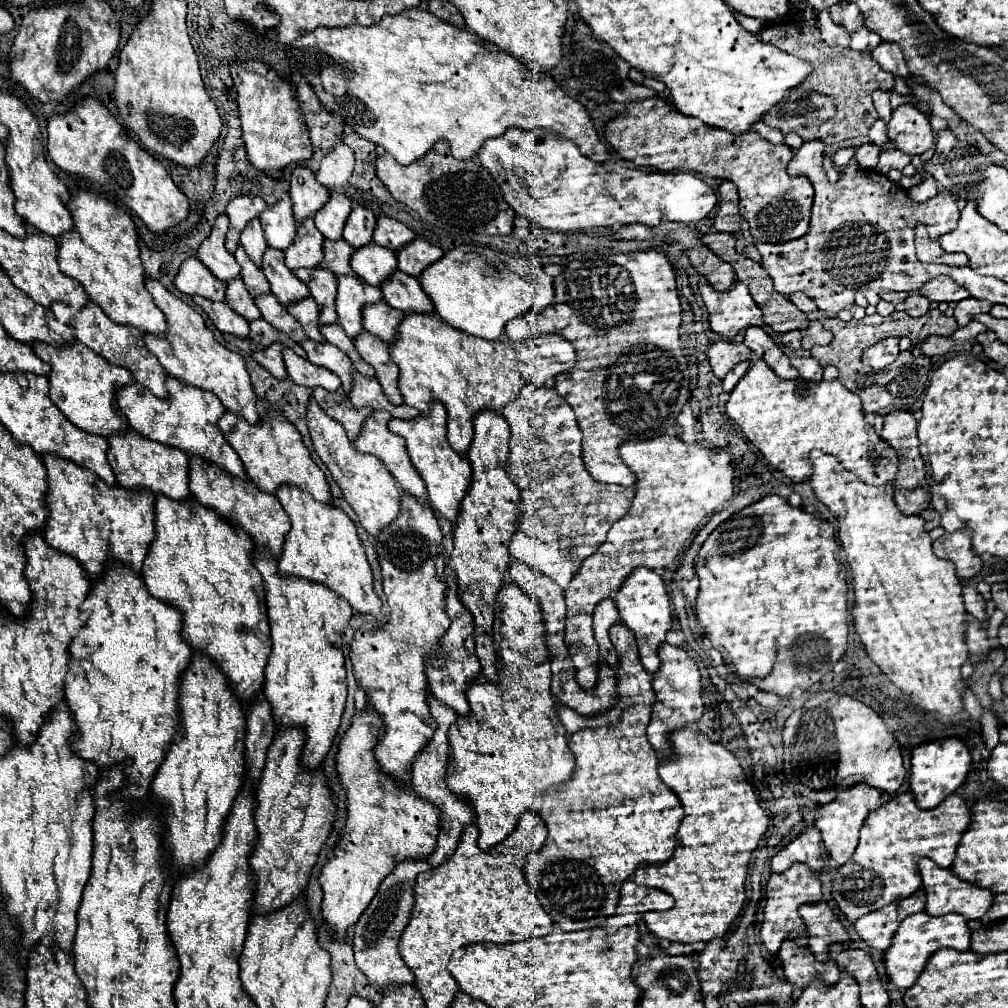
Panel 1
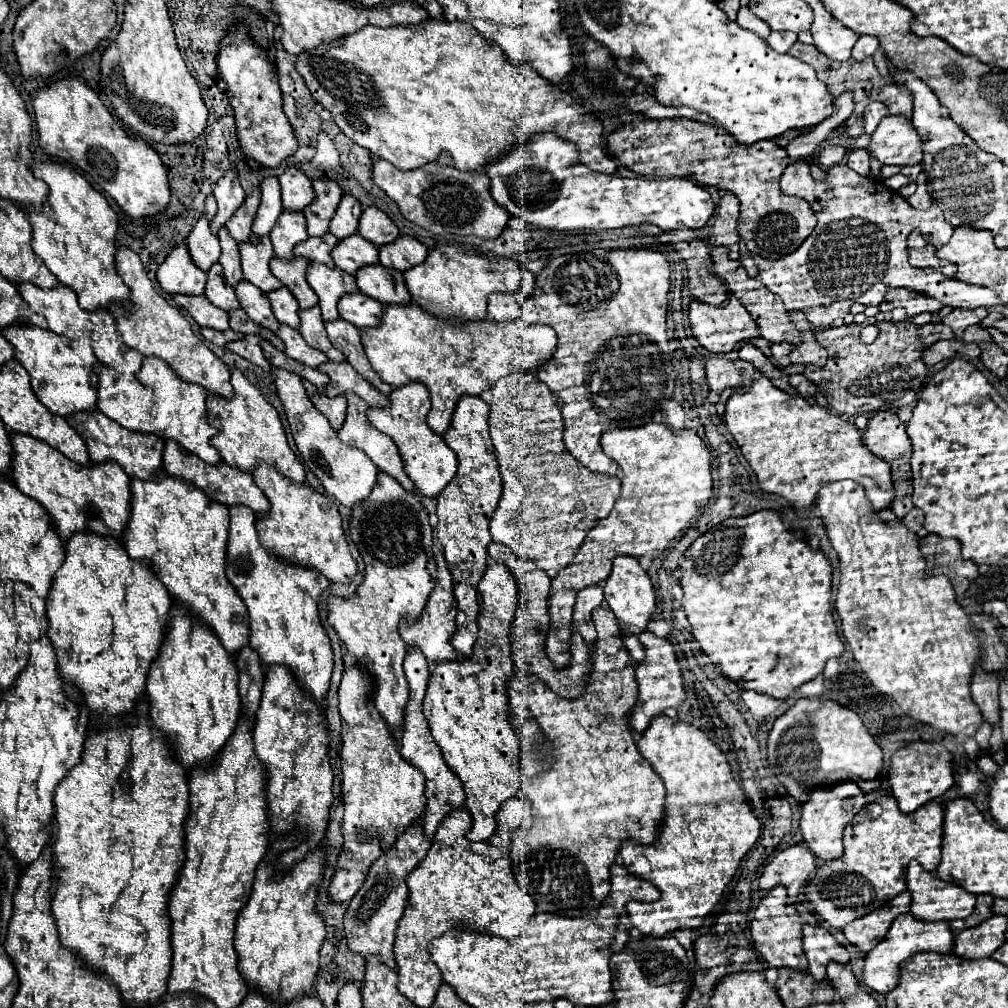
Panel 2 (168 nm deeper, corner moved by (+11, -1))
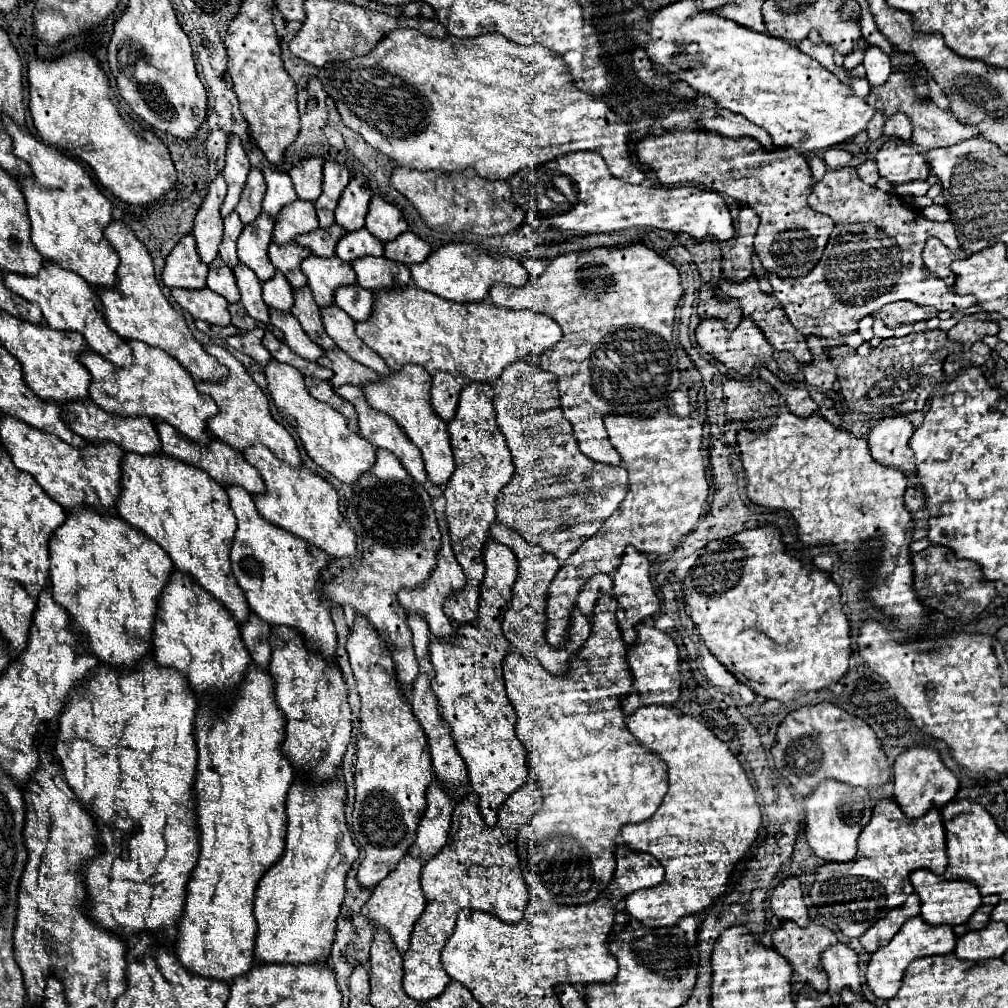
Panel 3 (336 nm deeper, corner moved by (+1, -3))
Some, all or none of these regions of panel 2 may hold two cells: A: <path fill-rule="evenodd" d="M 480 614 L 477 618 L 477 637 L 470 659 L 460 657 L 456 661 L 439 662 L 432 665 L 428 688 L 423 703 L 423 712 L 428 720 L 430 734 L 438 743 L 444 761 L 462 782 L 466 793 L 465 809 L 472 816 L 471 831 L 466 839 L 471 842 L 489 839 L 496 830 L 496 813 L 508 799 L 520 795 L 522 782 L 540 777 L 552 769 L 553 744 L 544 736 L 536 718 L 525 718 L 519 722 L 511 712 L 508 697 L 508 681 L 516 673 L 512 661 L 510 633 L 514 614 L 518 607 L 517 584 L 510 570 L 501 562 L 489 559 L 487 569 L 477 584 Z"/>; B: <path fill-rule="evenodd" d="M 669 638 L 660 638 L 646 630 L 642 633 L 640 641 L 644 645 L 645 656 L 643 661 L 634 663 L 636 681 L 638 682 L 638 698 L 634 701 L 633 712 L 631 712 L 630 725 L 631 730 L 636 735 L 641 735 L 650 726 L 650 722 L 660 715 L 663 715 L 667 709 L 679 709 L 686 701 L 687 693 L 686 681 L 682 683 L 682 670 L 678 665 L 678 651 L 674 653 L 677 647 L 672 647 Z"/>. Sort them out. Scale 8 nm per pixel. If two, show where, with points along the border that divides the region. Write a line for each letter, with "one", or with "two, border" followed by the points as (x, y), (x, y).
A: one
B: one

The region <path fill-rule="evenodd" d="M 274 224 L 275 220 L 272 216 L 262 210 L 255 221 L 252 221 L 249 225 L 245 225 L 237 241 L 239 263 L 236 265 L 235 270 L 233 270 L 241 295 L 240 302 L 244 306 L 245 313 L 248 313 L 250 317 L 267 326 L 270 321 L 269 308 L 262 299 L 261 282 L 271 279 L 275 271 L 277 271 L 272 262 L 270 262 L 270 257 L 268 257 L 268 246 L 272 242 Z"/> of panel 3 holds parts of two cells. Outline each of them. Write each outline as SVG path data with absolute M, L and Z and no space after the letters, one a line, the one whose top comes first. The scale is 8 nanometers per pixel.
M264 210L249 225L245 225L237 241L239 262L252 269L260 282L271 279L276 268L268 257L275 220Z
M241 262L236 265L233 272L241 295L240 302L244 306L245 313L268 326L270 321L269 308L262 299L260 279L256 277L252 269Z

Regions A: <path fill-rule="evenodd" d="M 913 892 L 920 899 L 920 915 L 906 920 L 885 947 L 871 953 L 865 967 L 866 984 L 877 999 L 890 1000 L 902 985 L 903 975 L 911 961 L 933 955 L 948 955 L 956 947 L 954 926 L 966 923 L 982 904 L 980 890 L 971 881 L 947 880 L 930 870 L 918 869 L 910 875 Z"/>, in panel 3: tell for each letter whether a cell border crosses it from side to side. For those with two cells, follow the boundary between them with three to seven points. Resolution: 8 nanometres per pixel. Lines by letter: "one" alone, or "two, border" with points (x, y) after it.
A: two, border (919, 915), (929, 924), (948, 924), (952, 927)

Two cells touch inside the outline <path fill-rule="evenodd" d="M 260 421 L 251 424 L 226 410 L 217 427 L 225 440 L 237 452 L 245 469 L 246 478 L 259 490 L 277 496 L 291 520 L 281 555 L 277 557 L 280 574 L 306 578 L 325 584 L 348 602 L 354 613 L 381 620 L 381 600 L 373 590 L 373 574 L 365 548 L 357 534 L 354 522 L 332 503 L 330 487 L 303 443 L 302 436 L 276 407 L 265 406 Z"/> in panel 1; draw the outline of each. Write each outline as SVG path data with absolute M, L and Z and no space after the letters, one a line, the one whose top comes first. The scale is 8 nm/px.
M265 406L264 409L265 414L262 410L258 423L251 424L240 414L230 410L226 410L217 422L217 427L221 429L225 440L237 452L243 463L246 478L254 482L254 486L259 490L268 494L274 494L282 485L294 485L301 487L318 502L332 503L325 474L312 460L297 428L276 407Z
M282 485L274 495L291 520L281 555L277 557L280 574L325 584L344 598L354 613L371 616L379 622L383 618L381 600L373 590L371 565L351 518L338 506L318 502L298 486Z

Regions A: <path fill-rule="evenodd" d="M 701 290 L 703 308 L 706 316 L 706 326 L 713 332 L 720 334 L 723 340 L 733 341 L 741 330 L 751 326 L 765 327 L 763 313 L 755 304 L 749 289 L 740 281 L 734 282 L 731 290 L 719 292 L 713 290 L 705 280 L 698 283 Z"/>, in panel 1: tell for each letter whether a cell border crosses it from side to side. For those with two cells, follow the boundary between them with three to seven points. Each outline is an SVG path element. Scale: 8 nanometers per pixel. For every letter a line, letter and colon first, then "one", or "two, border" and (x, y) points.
A: one

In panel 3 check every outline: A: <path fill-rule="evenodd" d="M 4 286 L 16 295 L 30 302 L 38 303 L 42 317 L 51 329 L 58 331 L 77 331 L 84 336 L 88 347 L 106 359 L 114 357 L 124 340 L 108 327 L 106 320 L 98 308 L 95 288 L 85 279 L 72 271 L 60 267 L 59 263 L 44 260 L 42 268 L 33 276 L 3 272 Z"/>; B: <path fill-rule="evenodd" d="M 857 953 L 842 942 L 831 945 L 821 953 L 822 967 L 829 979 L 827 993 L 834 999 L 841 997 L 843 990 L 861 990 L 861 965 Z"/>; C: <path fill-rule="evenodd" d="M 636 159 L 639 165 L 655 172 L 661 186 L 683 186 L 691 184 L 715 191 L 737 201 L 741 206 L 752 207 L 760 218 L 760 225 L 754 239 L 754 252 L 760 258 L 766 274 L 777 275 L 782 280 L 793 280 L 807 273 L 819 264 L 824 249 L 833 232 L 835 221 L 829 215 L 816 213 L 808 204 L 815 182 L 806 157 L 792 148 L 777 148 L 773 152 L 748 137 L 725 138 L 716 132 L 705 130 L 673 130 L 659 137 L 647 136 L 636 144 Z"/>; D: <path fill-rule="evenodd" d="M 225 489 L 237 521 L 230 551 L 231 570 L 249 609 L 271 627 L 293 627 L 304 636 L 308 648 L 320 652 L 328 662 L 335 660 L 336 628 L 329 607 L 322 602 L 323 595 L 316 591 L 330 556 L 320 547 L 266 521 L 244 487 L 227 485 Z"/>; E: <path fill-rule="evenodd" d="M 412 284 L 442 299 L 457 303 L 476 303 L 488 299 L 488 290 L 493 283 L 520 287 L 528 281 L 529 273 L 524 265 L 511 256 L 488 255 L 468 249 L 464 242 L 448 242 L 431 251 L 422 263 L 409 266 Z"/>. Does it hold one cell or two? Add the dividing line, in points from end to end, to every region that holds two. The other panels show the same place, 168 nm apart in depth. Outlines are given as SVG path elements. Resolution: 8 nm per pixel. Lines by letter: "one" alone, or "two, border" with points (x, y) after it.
A: one
B: one
C: one
D: one
E: one

